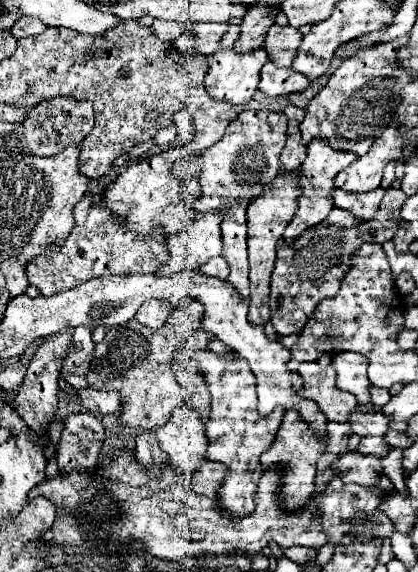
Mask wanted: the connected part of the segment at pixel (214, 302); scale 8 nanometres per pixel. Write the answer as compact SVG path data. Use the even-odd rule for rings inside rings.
M191 273L191 275L195 275L195 285L193 287L197 291L197 293L193 293L193 297L199 299L205 307L203 329L207 333L215 335L217 339L221 339L223 343L227 343L237 355L241 355L249 363L251 371L257 377L257 397L259 397L257 409L259 409L259 415L265 417L275 407L299 409L303 421L307 421L311 425L315 435L319 435L319 437L327 435L327 417L321 413L321 409L313 401L297 397L297 389L303 383L303 379L301 379L299 373L287 369L287 363L291 359L291 351L285 349L279 341L271 341L261 327L255 327L247 319L249 299L243 299L227 281L221 281L221 279L215 279L215 277L205 277L201 273Z

